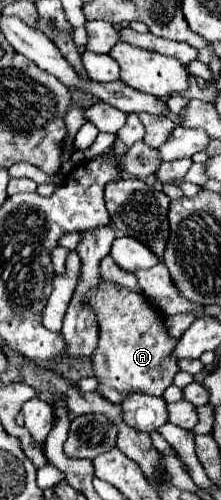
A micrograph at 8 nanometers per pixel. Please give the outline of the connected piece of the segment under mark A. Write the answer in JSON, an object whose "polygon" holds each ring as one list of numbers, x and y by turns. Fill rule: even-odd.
{"polygon":[[100,284,98,290,90,292,90,304,94,304,100,322,100,340,94,350,94,376,100,380,100,394,114,404,122,404,130,392,162,396,178,372,170,360,176,340,166,334,162,314,142,296,122,292,114,284]]}

